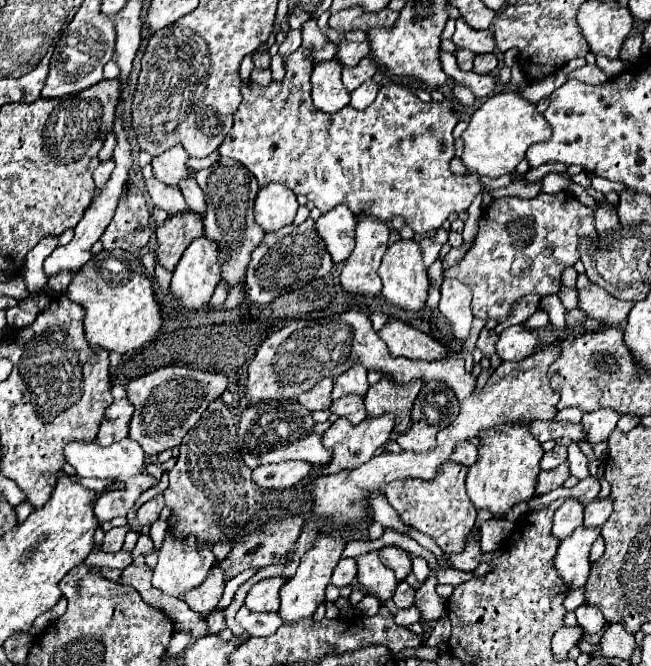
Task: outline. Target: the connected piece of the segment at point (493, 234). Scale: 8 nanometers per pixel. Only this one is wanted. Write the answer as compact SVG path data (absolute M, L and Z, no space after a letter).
M559 192L559 194L539 194L533 200L523 200L517 196L507 196L507 198L499 198L495 200L481 216L479 220L479 232L475 236L473 246L469 248L469 252L465 254L465 258L449 268L443 270L445 278L457 278L459 282L463 282L465 286L469 286L469 290L473 292L473 314L483 318L483 320L499 320L503 322L509 312L511 306L527 294L557 294L561 288L561 274L567 266L573 266L579 260L579 250L577 250L577 242L581 236L587 238L595 238L595 224L593 224L593 210L585 204L581 204L573 194L569 192Z

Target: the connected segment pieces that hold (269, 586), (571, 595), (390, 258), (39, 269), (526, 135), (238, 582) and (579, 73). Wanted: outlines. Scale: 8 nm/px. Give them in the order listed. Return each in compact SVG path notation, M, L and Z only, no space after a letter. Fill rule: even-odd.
M273 576L273 578L265 578L261 582L257 582L247 598L245 598L245 606L251 612L277 612L279 608L279 590L285 584L285 576Z
M585 587L570 590L564 600L564 606L567 611L575 611L581 604L585 602Z
M397 240L395 244L389 244L385 250L385 256L379 266L379 276L383 280L383 296L405 310L421 310L427 300L427 268L423 266L421 246L415 240Z
M48 236L43 238L29 254L27 254L27 260L25 260L25 266L21 270L21 276L25 278L25 284L27 284L27 290L31 294L37 294L45 288L47 284L47 276L45 276L45 270L43 270L43 262L45 258L58 247L58 236Z
M501 92L487 98L487 102L473 114L469 128L463 132L463 164L473 174L499 178L517 168L531 144L545 142L549 136L551 128L543 114L537 112L535 104L531 104L519 92Z
M248 569L248 570L243 571L240 574L238 574L234 578L232 578L226 584L223 595L222 595L221 599L219 600L218 604L212 610L209 610L209 612L207 612L207 614L203 614L203 612L201 612L201 614L199 614L199 616L201 616L201 618L207 618L207 616L209 616L209 614L211 614L214 611L226 609L232 602L232 599L234 597L234 594L235 594L237 588L240 587L243 583L245 583L250 578L251 575L254 575L258 571L259 570L257 570L257 569L255 569L255 570Z
M585 64L583 68L573 70L567 78L573 78L573 80L585 82L585 84L601 84L601 82L607 82L607 76L597 66L591 66L591 64Z

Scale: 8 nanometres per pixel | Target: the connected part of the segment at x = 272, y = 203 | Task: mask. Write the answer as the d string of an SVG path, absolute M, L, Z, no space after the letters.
M267 184L255 198L255 220L265 232L275 232L293 222L299 204L295 194L281 184Z

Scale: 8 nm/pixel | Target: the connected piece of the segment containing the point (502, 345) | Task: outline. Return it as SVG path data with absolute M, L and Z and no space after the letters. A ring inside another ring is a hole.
M525 324L505 328L497 342L497 354L505 362L521 362L537 352L541 340Z

